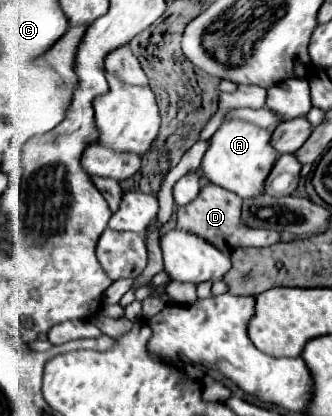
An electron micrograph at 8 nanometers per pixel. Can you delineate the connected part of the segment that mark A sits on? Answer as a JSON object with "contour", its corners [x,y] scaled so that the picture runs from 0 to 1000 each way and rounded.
{"contour":[[[681,284],[627,337],[627,361],[602,399],[614,428],[651,438],[657,447],[681,447],[681,457],[723,466],[729,481],[783,471],[795,462],[795,433],[819,409],[819,389],[831,389],[837,380],[831,361],[807,351],[807,332],[813,313],[801,308],[777,308],[741,288]]]}

